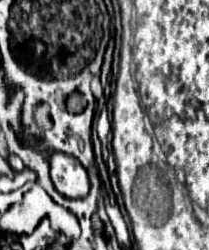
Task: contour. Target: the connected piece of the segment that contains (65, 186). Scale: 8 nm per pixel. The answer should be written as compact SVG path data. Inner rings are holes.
M55 153L51 159L51 179L55 189L69 199L83 199L89 195L89 175L73 156Z

